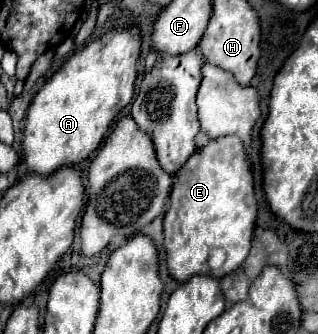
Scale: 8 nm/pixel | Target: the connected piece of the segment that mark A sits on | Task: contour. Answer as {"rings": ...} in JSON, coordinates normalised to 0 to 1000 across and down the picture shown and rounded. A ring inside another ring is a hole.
{"rings":[[[428,84],[415,90],[346,90],[308,120],[283,126],[264,150],[220,168],[182,216],[113,275],[75,371],[75,419],[69,419],[69,473],[94,515],[132,521],[151,533],[195,497],[233,497],[270,479],[333,413],[358,353],[371,335],[409,311],[421,287],[421,246],[434,228],[428,186],[440,168],[440,102]]]}

